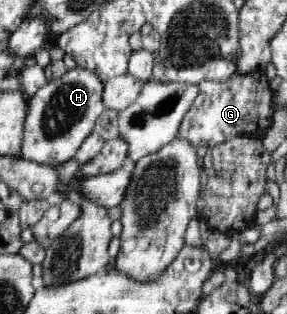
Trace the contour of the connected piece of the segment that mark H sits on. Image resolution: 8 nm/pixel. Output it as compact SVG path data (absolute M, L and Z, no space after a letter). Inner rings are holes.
M75 66L61 77L53 78L28 100L28 113L24 125L24 141L21 158L57 167L75 157L77 149L93 131L95 121L106 109L102 100L104 82L97 74Z

